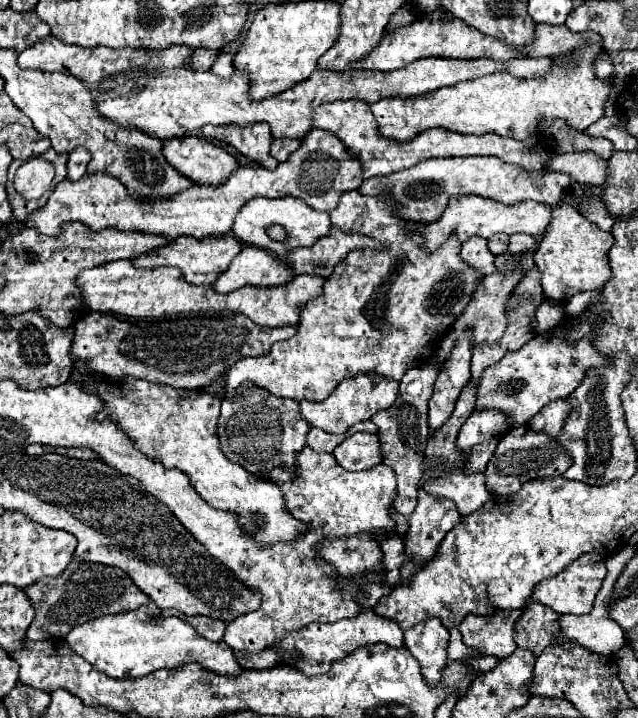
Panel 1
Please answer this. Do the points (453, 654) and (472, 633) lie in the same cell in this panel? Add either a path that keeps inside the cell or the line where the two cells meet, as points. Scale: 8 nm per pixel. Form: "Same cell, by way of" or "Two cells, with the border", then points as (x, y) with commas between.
Two cells, with the border (458, 627), (462, 635), (463, 643), (465, 643), (467, 647), (471, 647), (471, 649), (476, 649), (480, 654)

